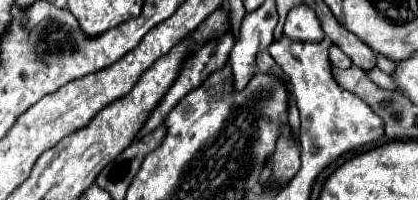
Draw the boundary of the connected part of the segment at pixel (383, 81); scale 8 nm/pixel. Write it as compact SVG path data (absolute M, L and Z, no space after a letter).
M373 68L373 70L367 72L367 74L369 74L369 78L371 78L379 88L385 88L385 90L397 90L397 84L393 82L393 78L387 76L387 74L383 74L381 70Z

